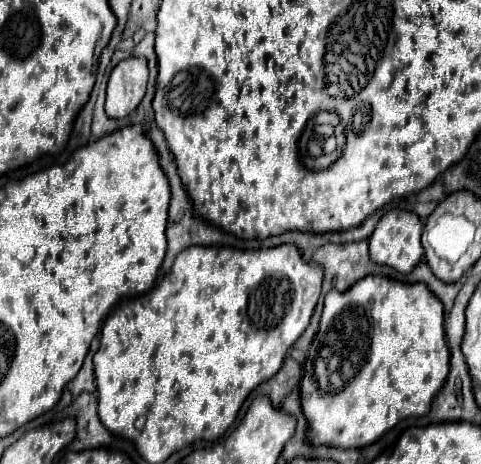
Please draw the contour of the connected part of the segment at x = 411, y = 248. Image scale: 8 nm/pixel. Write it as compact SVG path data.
M407 210L387 212L377 222L377 228L375 228L373 236L369 238L369 254L371 254L373 262L383 264L383 266L391 266L403 274L409 274L409 270L413 270L413 266L417 266L417 262L423 256L421 230L423 230L423 224L415 212L407 212Z

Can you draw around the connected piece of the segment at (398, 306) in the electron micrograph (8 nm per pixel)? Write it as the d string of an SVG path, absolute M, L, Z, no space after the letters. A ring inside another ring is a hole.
M369 274L345 294L327 294L321 328L315 334L301 378L301 408L309 420L309 442L339 448L365 448L399 420L429 412L431 400L445 384L451 352L443 328L443 304L425 282L403 284Z

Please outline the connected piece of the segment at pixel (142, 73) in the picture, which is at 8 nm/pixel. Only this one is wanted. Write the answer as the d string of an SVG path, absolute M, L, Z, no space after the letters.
M131 56L127 60L121 60L109 76L105 112L111 118L129 116L145 96L147 78L149 68L145 58Z

